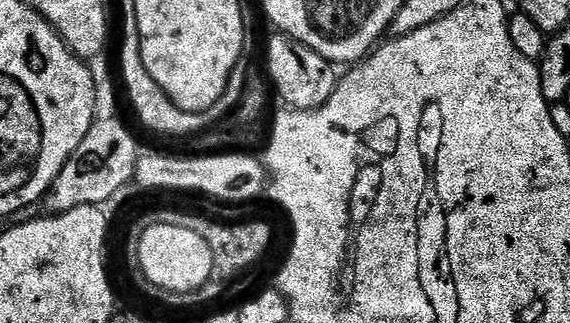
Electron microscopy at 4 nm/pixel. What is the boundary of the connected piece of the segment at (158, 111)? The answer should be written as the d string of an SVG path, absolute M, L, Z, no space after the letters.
M126 16L122 22L122 76L120 72L120 82L123 87L126 85L126 94L130 97L130 106L134 109L135 116L154 134L167 134L170 138L186 140L199 134L201 130L210 129L215 122L227 118L238 107L238 101L246 87L248 81L246 65L245 61L236 64L236 68L230 73L230 83L224 96L220 96L220 100L216 100L216 104L210 110L199 114L184 112L184 108L176 105L164 92L164 88L160 88L160 84L156 84L156 80L152 80L148 68L144 68L140 52L140 32L136 20L133 16Z

